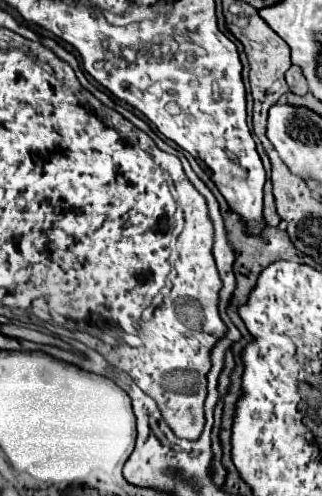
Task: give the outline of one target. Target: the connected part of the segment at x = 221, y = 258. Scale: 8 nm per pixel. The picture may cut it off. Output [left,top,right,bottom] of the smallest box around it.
[40,37,242,355]

